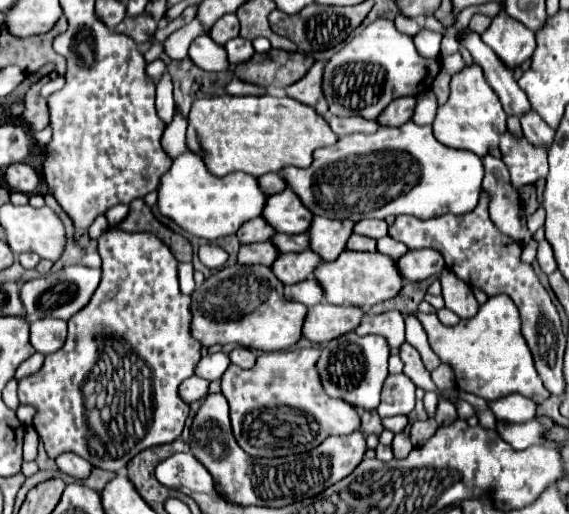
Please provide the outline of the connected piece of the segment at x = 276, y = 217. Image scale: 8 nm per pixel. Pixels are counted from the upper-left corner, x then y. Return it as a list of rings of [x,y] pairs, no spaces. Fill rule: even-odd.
[[[284,189],[282,193],[270,195],[262,215],[278,233],[288,233],[288,235],[298,235],[308,231],[308,225],[312,223],[314,217],[304,207],[300,197],[292,193],[292,189]]]

